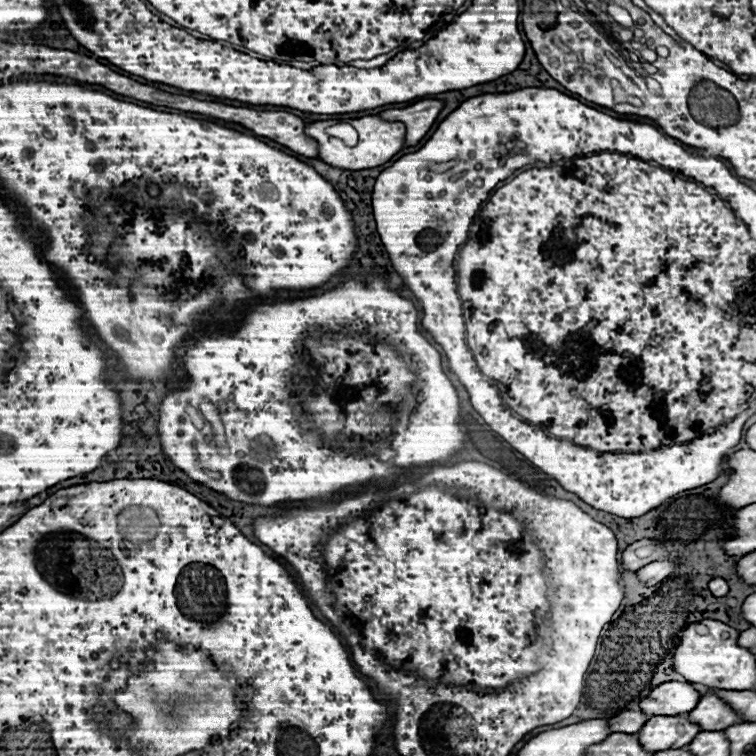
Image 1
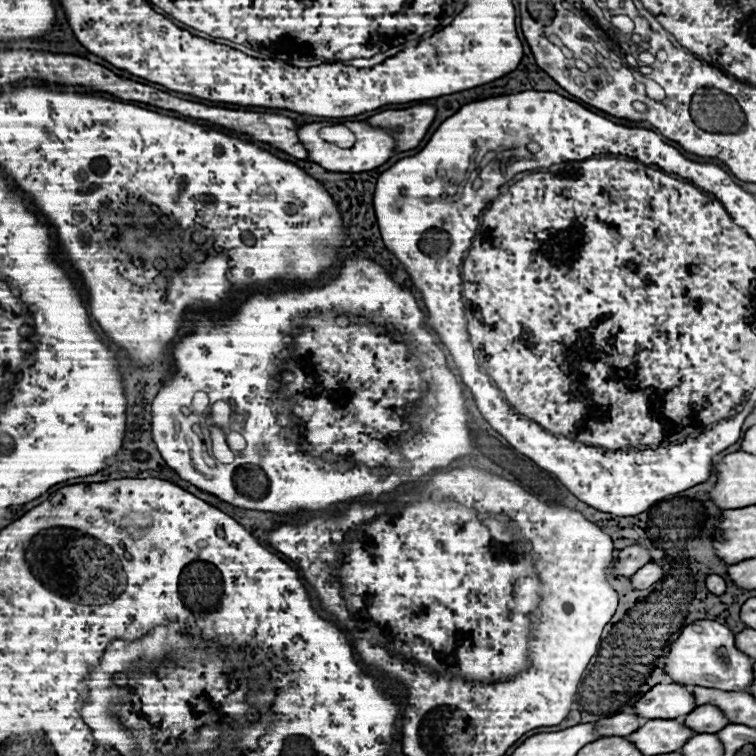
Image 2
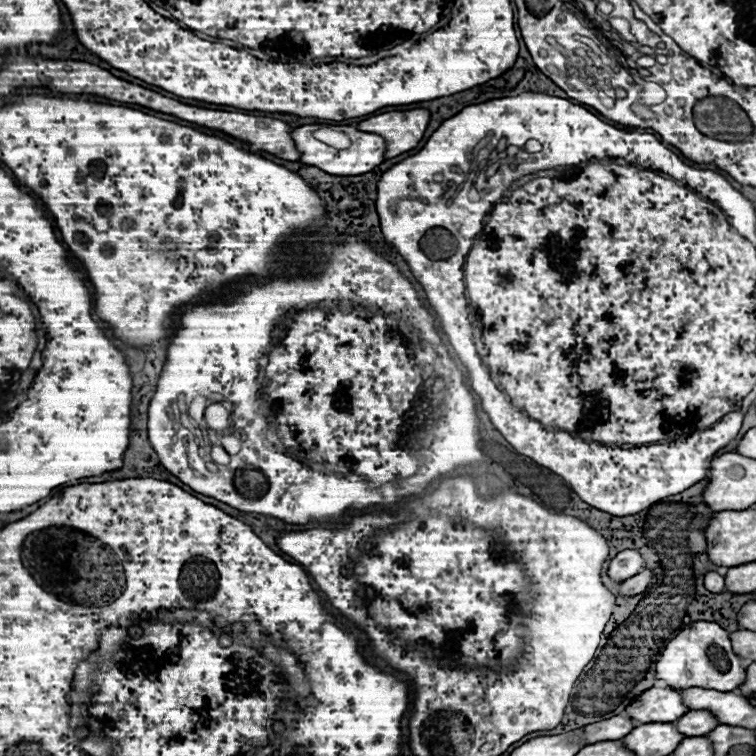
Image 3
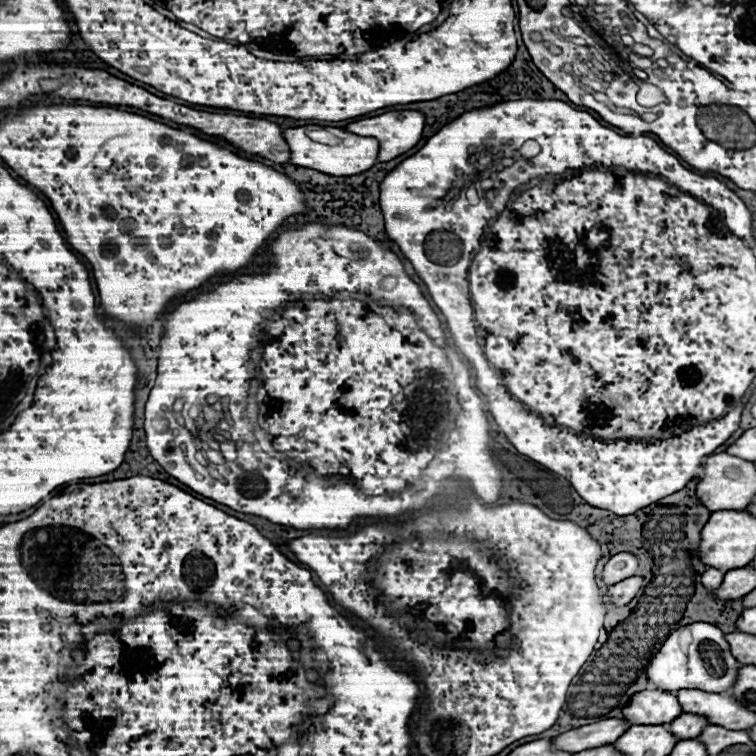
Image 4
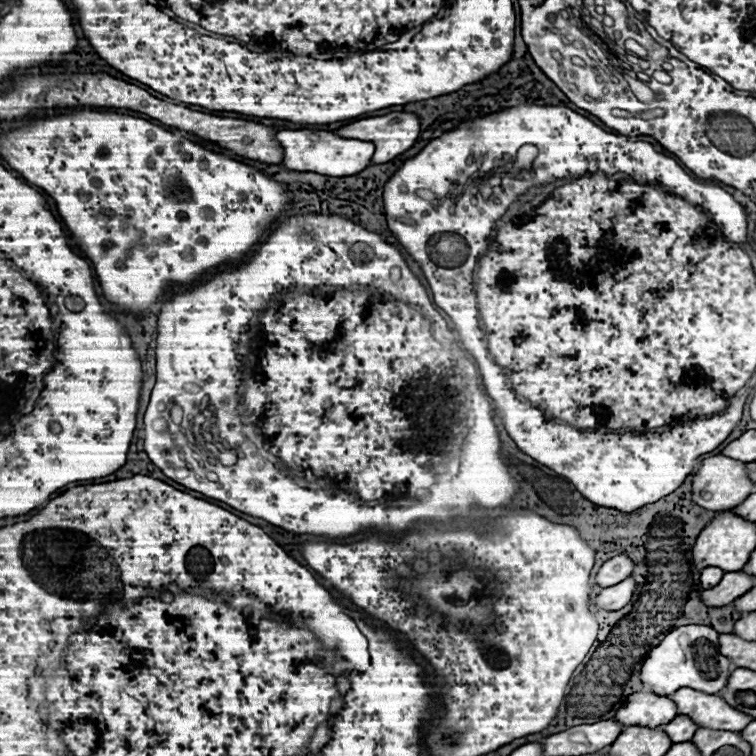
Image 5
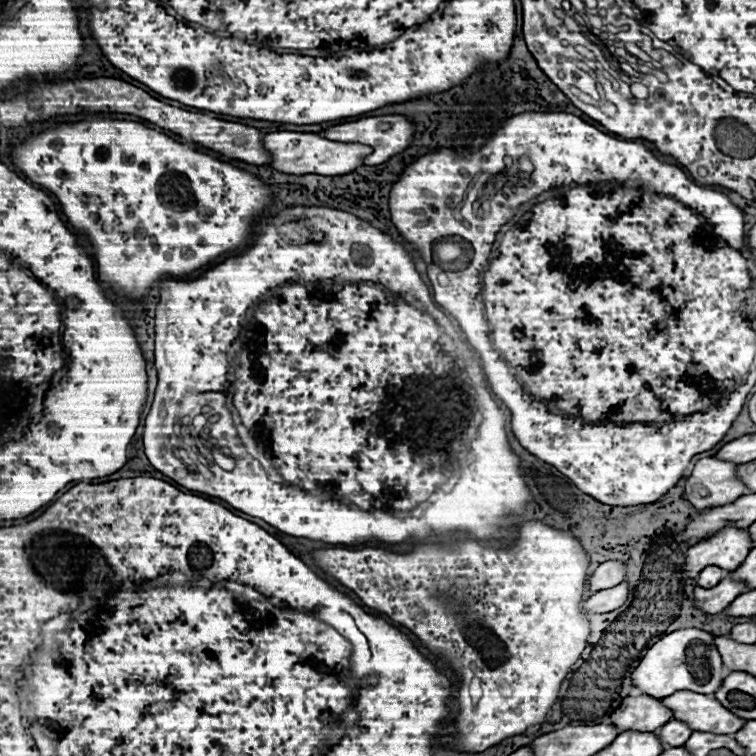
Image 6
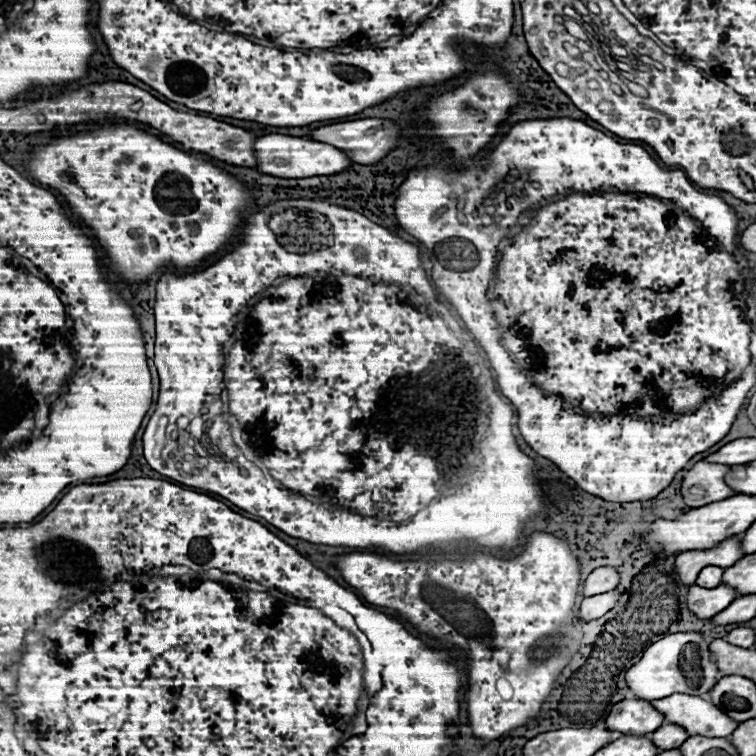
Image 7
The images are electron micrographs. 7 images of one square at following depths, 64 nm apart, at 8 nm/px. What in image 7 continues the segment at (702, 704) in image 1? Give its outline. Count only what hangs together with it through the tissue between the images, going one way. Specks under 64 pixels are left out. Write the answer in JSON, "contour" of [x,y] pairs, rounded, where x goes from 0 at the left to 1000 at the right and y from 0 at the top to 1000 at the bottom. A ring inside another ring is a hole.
{"contour":[[[878,958],[878,960],[873,960],[870,966],[862,968],[860,979],[865,981],[865,987],[868,987],[873,995],[878,995],[878,992],[892,992],[892,989],[897,989],[897,987],[910,976],[910,971],[905,971],[905,968],[907,968],[907,966],[899,963],[899,960],[894,960],[894,958]]]}

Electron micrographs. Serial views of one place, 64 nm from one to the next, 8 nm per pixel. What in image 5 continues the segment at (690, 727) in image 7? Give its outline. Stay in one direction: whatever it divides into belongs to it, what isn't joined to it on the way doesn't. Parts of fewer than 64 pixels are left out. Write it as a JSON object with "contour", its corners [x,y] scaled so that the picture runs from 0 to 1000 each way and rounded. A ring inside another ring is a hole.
{"contour":[[[899,910],[886,918],[886,926],[894,931],[897,947],[910,947],[923,963],[979,968],[987,963],[987,958],[995,955],[995,950],[989,950],[987,944],[976,944],[976,939],[960,934],[960,929],[955,929],[955,923],[947,918]]]}

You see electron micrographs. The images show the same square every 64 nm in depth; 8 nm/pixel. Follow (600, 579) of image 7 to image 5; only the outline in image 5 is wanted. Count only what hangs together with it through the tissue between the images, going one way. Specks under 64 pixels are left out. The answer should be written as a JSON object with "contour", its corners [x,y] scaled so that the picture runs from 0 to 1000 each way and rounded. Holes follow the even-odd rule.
{"contour":[[[812,735],[812,738],[802,741],[794,749],[794,754],[788,759],[788,772],[794,778],[807,778],[807,775],[828,767],[836,759],[836,751],[839,751],[839,746],[836,746],[833,738],[828,738],[828,735]]]}

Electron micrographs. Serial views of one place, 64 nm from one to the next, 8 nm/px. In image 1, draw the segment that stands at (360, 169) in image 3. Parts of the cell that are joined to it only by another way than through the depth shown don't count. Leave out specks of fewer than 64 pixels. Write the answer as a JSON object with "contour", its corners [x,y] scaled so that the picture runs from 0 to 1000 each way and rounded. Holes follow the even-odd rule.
{"contour":[[[481,153],[481,156],[474,156],[474,159],[460,159],[463,167],[471,169],[476,185],[468,196],[460,196],[455,193],[447,183],[437,183],[429,177],[429,172],[434,167],[444,164],[442,159],[434,159],[434,161],[413,161],[405,167],[405,180],[418,185],[421,190],[421,212],[426,212],[429,217],[439,220],[439,222],[450,222],[450,225],[487,225],[487,222],[495,222],[495,220],[505,220],[511,217],[524,201],[529,201],[534,196],[534,177],[537,177],[537,169],[529,164],[529,161],[505,161],[500,153]]]}

